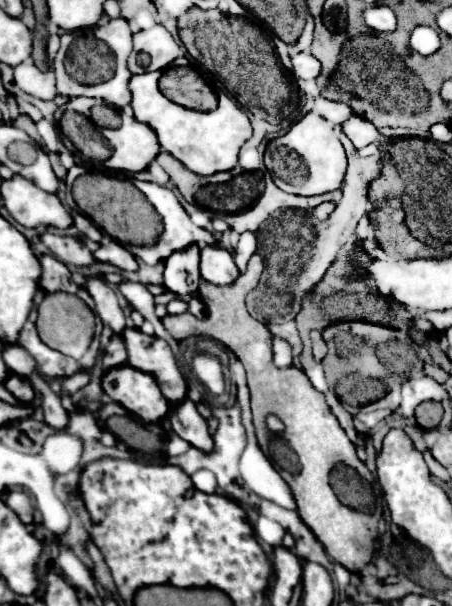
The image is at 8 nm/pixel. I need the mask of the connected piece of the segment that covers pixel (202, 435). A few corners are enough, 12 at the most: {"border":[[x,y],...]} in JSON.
{"border":[[189,398],[173,406],[169,422],[179,438],[209,452],[207,422]]}

